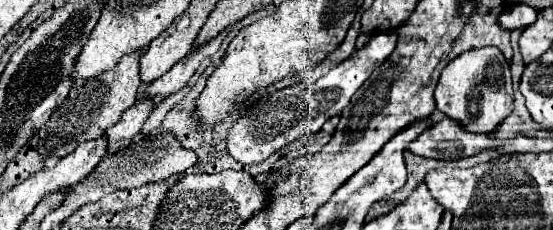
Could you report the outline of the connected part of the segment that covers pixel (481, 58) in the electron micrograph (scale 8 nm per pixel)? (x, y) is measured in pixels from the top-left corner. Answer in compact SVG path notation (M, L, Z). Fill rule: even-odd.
M477 48L457 56L443 72L435 88L435 104L445 116L467 132L493 134L513 112L513 90L509 62L497 48Z

